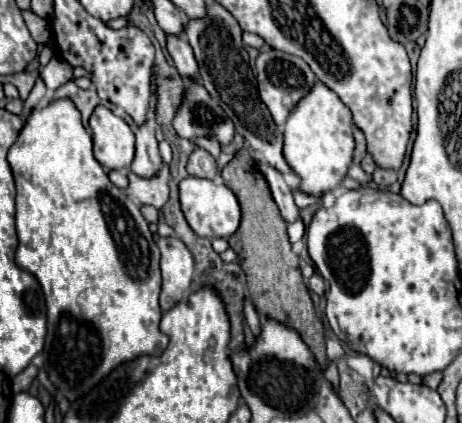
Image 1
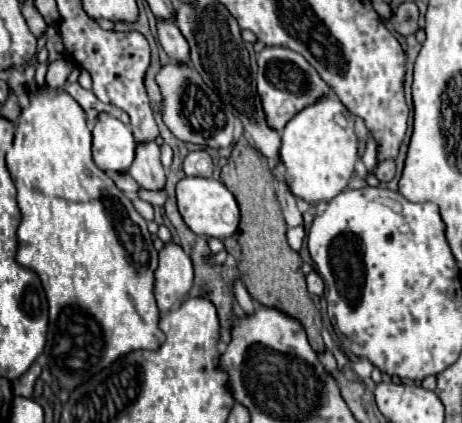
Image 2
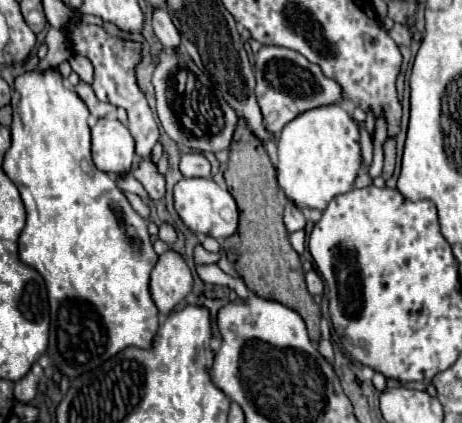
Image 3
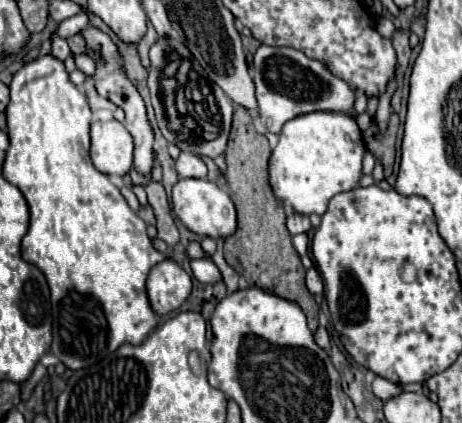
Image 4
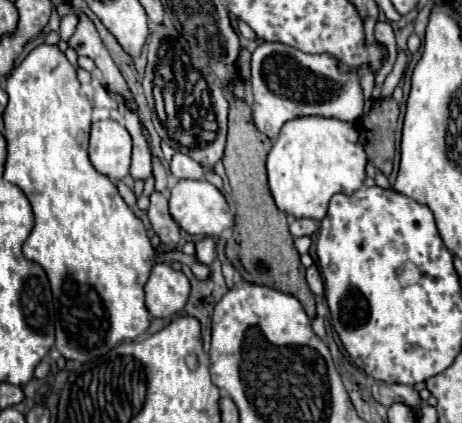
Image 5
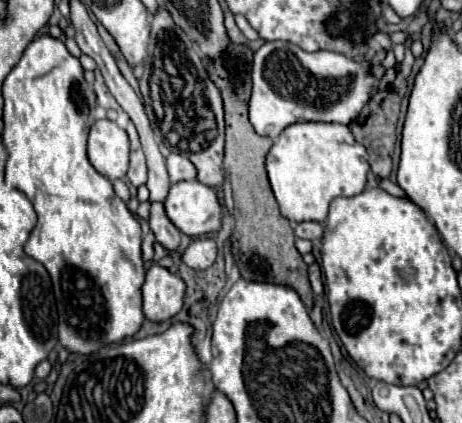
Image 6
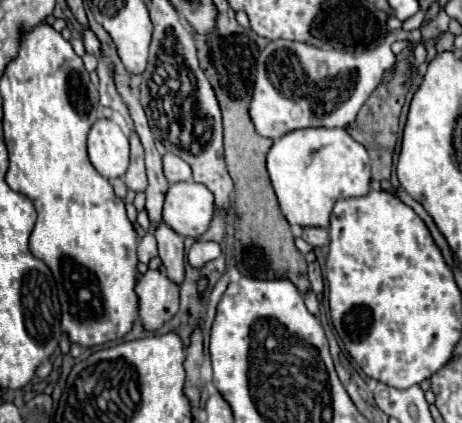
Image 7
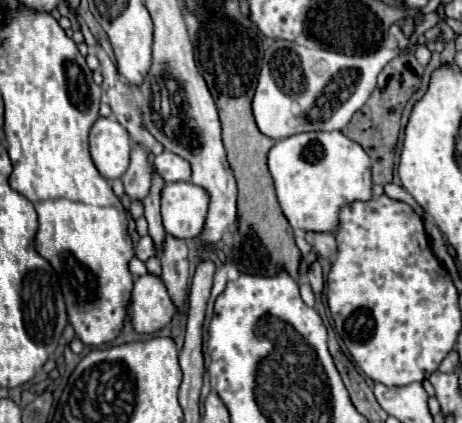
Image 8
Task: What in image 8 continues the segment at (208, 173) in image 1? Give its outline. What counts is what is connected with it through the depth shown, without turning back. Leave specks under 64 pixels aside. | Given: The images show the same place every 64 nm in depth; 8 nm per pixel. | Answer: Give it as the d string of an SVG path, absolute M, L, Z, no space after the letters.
M162 152L154 158L156 172L166 180L166 182L180 182L180 180L190 180L190 164L172 154L172 152Z

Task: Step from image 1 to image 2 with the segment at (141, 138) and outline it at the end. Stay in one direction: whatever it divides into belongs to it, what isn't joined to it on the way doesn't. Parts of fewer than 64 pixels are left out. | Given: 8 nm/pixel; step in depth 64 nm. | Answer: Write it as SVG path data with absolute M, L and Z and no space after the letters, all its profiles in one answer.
M154 140L148 144L136 144L136 158L128 168L128 174L148 190L158 190L166 184L166 172L160 162L160 148Z

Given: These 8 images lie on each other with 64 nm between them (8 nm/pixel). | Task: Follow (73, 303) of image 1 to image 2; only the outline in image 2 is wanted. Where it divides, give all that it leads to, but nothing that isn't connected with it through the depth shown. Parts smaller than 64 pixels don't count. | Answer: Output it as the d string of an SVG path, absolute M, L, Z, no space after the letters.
M34 90L30 92L30 104L26 110L22 110L18 126L16 126L16 136L14 136L14 146L6 152L6 164L10 170L10 176L16 184L18 190L18 208L20 208L20 226L18 226L18 254L16 254L16 262L32 272L36 272L42 280L44 292L46 292L46 300L48 300L48 310L50 310L50 324L48 324L48 342L44 348L44 354L48 358L48 368L52 372L52 376L58 378L58 382L72 392L72 388L76 388L76 384L82 384L86 378L92 378L96 372L108 368L108 364L112 364L112 360L118 360L120 356L126 356L134 350L158 350L160 344L164 344L164 332L160 332L158 328L158 320L160 320L160 310L156 304L156 296L154 296L154 284L156 284L156 268L158 268L158 250L152 244L150 232L146 228L146 220L136 212L132 200L116 188L116 184L112 182L112 178L100 170L94 160L92 160L92 134L86 126L86 114L80 108L80 104L66 92L58 90L52 98L46 96L46 90Z

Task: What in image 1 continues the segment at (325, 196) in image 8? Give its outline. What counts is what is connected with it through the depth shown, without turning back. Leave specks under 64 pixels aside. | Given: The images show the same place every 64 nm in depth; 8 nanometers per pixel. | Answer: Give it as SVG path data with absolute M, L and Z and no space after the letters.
M316 82L308 96L290 112L284 130L284 156L290 168L302 178L300 190L316 196L340 186L352 164L352 150L352 112L328 86Z

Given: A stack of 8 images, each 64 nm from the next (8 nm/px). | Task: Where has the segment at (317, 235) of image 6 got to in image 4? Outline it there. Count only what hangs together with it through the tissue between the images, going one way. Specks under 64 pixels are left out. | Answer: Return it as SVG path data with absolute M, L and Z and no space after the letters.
M292 212L288 218L286 218L286 226L290 230L290 234L300 234L300 232L308 232L312 226L310 226L310 220L308 216L304 214L298 214L298 212Z

